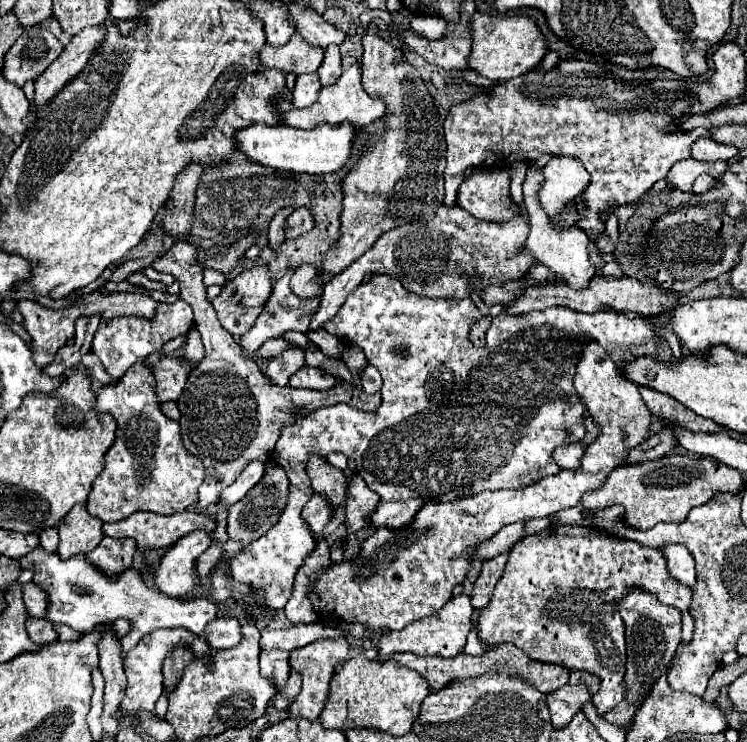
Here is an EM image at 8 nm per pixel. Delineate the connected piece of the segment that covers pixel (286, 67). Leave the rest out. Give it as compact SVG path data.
M294 33L294 37L278 49L264 45L260 61L264 67L274 67L282 73L314 73L322 63L322 49L314 49L298 33Z

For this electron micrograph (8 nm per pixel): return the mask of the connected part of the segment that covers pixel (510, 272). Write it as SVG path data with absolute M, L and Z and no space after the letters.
M442 205L430 223L408 223L392 229L390 233L384 233L358 261L354 261L354 265L348 265L340 275L332 277L324 285L320 307L310 321L310 331L322 329L338 313L340 305L362 283L366 273L396 277L408 291L416 295L446 297L458 301L462 297L470 297L468 277L474 273L482 277L482 283L476 289L478 295L482 295L488 285L516 281L534 263L528 253L522 253L528 231L528 223L522 219L522 215L514 217L514 221L508 221L506 225L494 225L488 221L478 221L462 207L446 209Z

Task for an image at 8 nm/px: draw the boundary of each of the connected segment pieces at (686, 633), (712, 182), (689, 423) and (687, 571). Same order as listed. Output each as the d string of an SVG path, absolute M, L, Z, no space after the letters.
M688 611L686 613L682 613L682 636L681 636L681 644L687 645L693 635L694 630L694 620L689 614Z
M700 175L696 181L694 181L694 191L696 193L706 193L706 191L710 191L710 189L714 189L714 187L718 187L718 179L714 179L714 177L710 177L710 175Z
M638 387L638 391L640 391L640 395L642 395L642 399L651 414L657 418L664 417L672 423L678 423L678 425L694 429L694 431L704 431L704 433L728 431L714 421L706 421L706 419L698 417L692 409L686 409L682 403L678 403L668 393L660 393L660 391L654 391L648 387Z
M666 545L666 549L662 549L666 561L668 561L668 571L672 577L676 577L678 581L682 581L684 585L692 587L696 581L696 571L694 571L694 559L690 555L690 551L682 545Z

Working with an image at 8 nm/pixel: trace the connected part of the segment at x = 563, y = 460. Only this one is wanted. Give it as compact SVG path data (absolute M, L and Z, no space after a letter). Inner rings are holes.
M570 443L554 449L554 461L560 469L580 469L580 459L584 455L584 445L580 443Z

